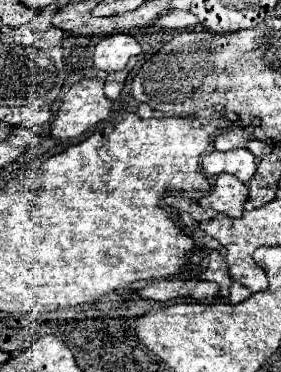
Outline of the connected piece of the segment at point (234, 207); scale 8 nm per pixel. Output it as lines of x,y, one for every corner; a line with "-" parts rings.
219,174
215,186
199,200
201,206
229,214
231,218
241,216
247,200
247,186
231,174

